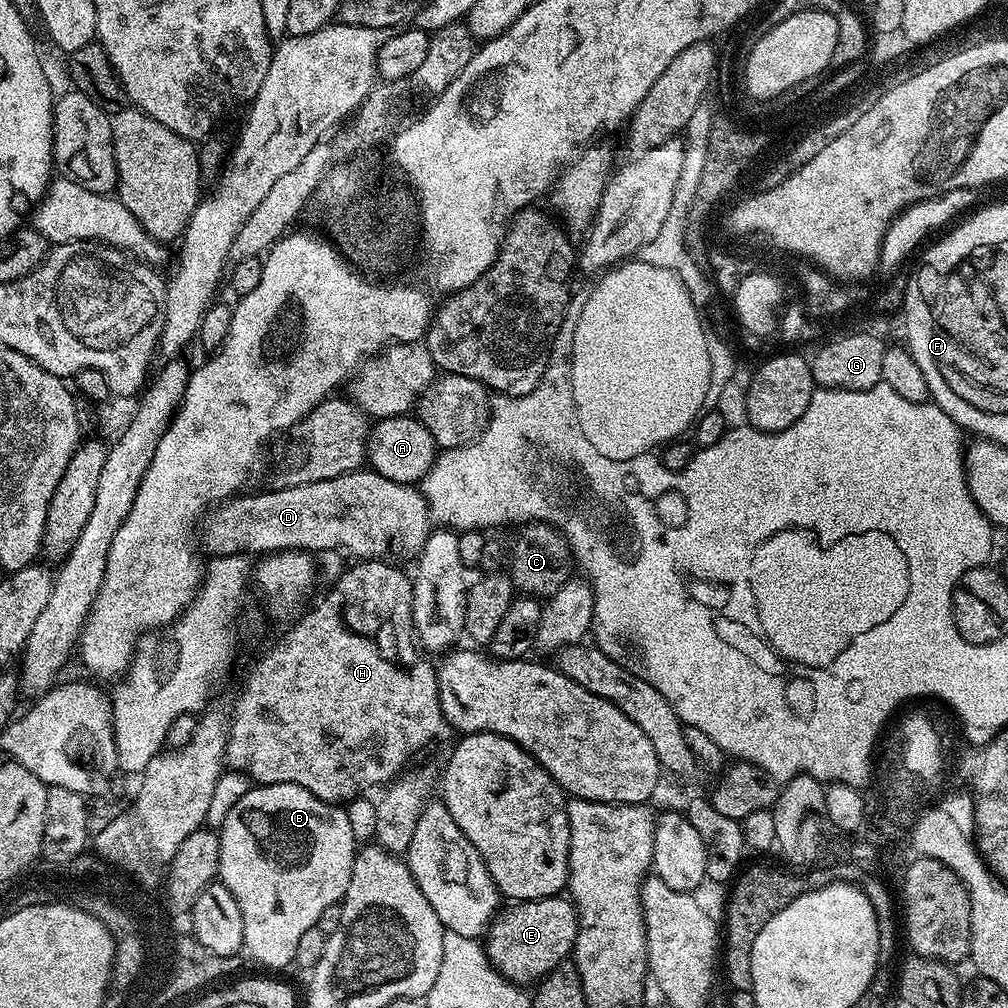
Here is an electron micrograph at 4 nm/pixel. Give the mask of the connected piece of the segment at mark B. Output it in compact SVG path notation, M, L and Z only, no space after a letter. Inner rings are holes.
M262 784L249 787L242 798L230 809L230 814L222 822L218 830L220 838L220 871L218 873L219 883L234 894L234 902L238 902L238 910L242 910L242 926L244 927L244 948L260 964L265 964L265 969L276 970L272 968L284 968L287 964L291 965L296 958L298 950L298 941L306 930L315 928L322 910L327 910L329 906L341 903L346 894L346 886L350 886L350 874L354 870L354 858L358 851L358 843L352 830L350 830L350 820L346 811L341 805L331 804L306 790L297 784Z

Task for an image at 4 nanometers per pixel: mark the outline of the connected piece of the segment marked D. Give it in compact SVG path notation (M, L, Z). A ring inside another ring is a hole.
M368 468L356 469L325 482L303 483L302 486L270 488L260 494L238 494L218 504L202 526L202 546L207 555L271 554L301 550L318 552L344 548L357 559L377 559L396 546L400 552L415 555L422 549L432 529L428 503L417 487L391 482Z

